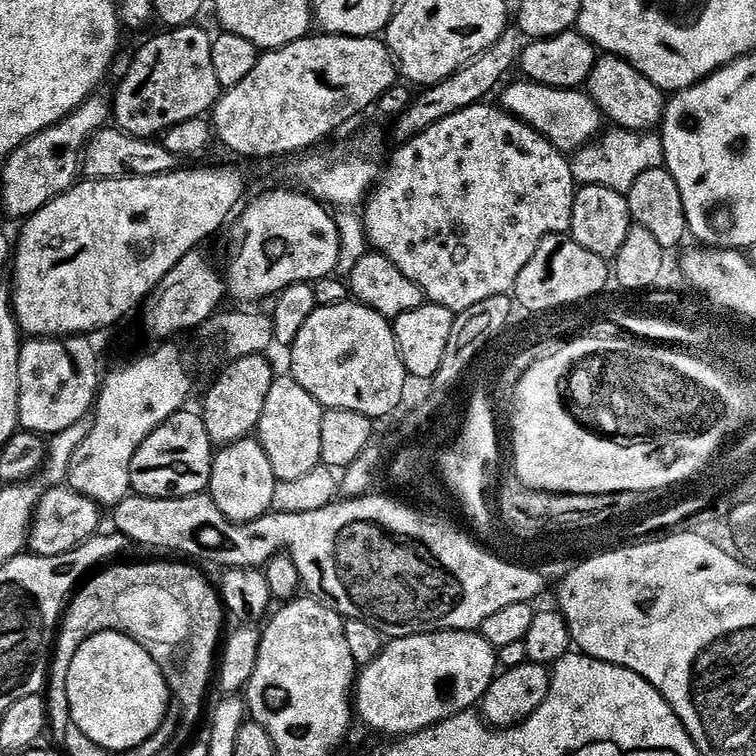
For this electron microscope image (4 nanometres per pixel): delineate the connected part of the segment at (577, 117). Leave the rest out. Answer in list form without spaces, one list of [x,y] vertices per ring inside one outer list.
[[[527,78],[521,81],[521,84],[510,85],[509,83],[503,89],[503,92],[505,91],[504,101],[502,101],[504,111],[509,112],[511,116],[517,116],[523,124],[530,125],[535,132],[548,139],[558,151],[576,154],[591,145],[601,135],[602,113],[587,91],[575,88],[551,88],[533,84]]]

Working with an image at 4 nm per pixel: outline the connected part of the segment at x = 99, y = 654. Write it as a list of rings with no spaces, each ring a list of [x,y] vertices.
[[[99,632],[82,642],[70,667],[68,690],[71,723],[113,754],[127,754],[149,740],[169,715],[165,672],[147,647],[123,632]]]

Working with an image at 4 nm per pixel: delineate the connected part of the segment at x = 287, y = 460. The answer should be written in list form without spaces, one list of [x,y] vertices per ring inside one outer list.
[[[277,375],[270,388],[269,397],[266,398],[266,406],[262,412],[262,418],[258,427],[258,439],[263,445],[270,464],[274,466],[274,474],[277,481],[298,480],[305,478],[322,464],[322,430],[324,429],[324,417],[326,409],[309,394],[301,384],[292,379],[291,375]]]

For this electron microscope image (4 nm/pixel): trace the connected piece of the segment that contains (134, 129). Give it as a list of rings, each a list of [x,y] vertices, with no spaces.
[[[201,26],[174,28],[152,40],[128,70],[114,104],[114,124],[131,136],[160,138],[182,122],[207,117],[222,95],[214,72],[213,33]]]

